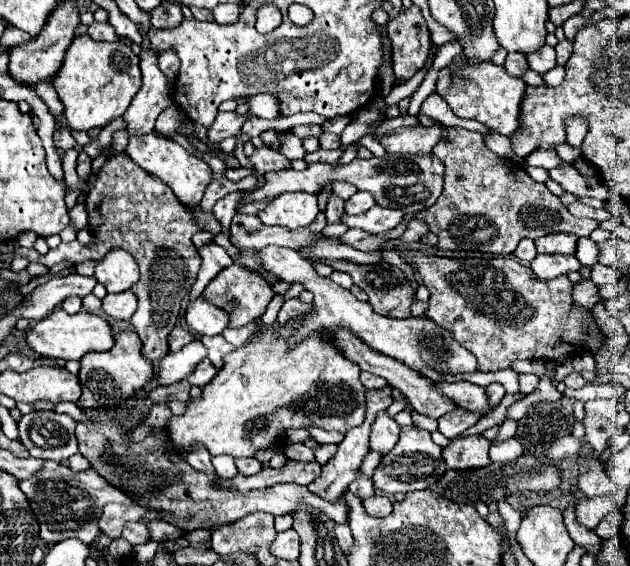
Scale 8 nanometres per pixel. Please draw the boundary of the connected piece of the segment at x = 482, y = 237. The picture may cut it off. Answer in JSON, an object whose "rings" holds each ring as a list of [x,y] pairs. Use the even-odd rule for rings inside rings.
{"rings":[[[447,127],[432,154],[441,157],[445,165],[443,193],[435,205],[417,213],[415,219],[425,221],[429,231],[439,237],[437,249],[441,251],[511,255],[525,237],[537,239],[559,231],[589,237],[597,227],[593,219],[573,217],[559,197],[553,195],[545,183],[533,181],[521,165],[489,151],[481,133]]]}

